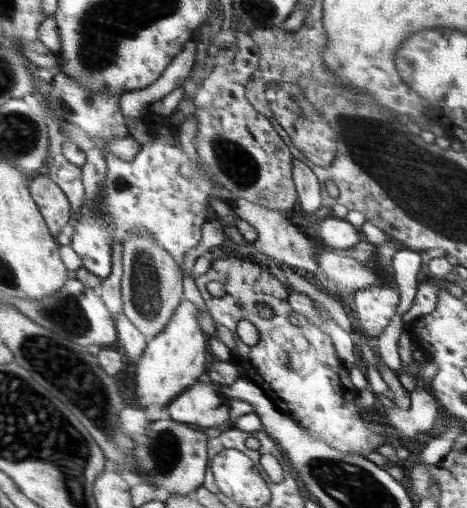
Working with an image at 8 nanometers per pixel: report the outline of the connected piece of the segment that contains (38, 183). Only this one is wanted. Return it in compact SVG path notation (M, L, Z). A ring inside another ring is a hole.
M46 173L33 177L30 183L30 197L39 205L49 231L58 236L60 229L69 221L70 202L63 190Z

